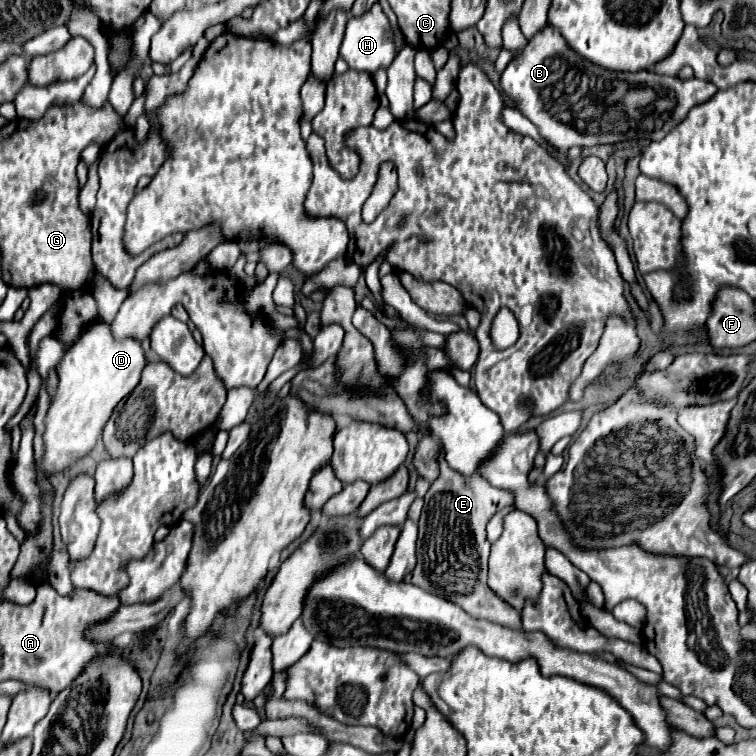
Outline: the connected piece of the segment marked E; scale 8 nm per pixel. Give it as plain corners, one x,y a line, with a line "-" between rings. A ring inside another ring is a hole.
440,456
440,476
436,482
432,482
424,498
418,524
418,530
428,532
428,536
420,536
416,568
404,578
404,582
416,584
426,592
452,600
474,618
484,618
508,628
520,628
520,614
486,586
490,554
486,524
498,510
510,504
514,504
510,492
492,488
488,480
478,474
472,478
460,476
448,468
444,456

